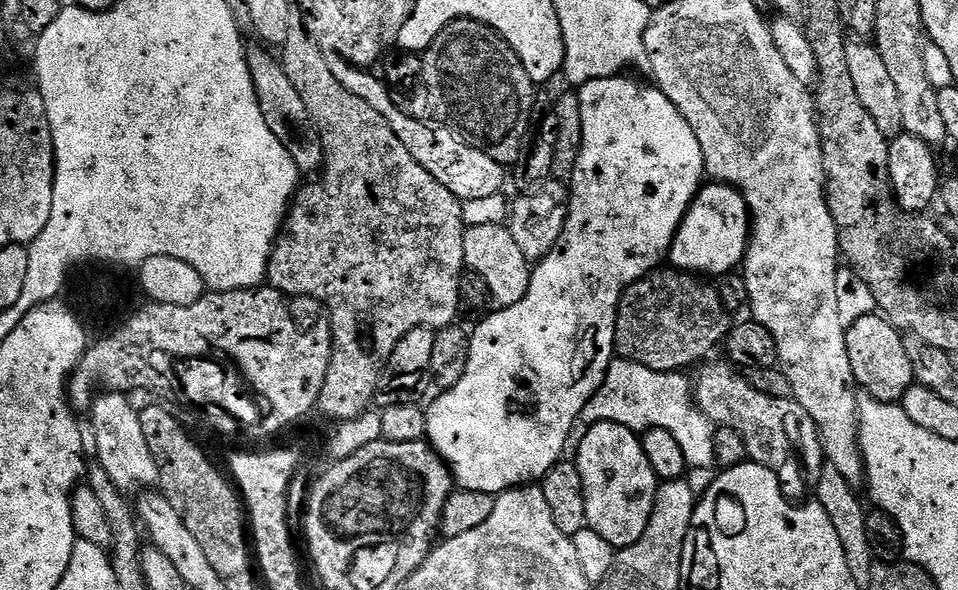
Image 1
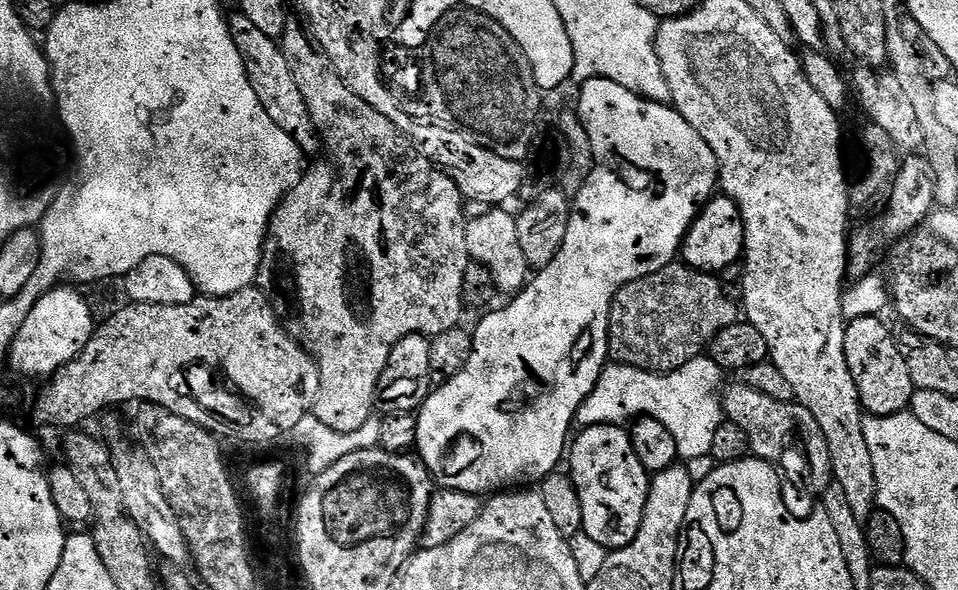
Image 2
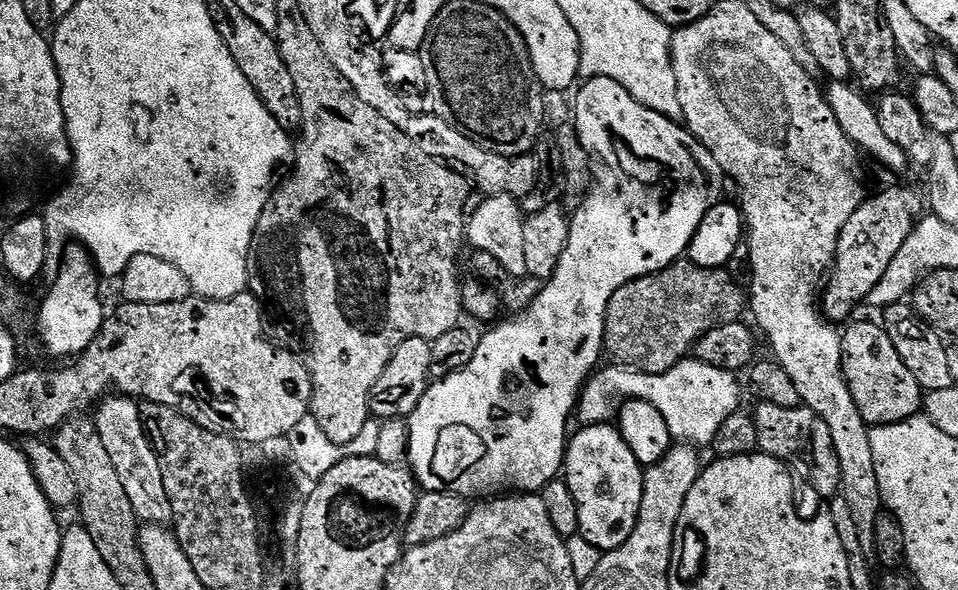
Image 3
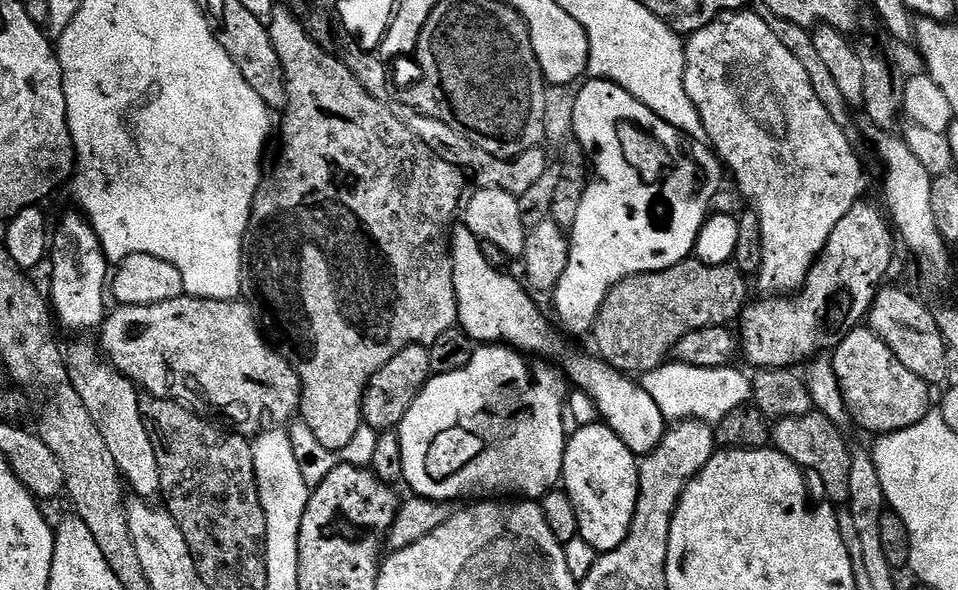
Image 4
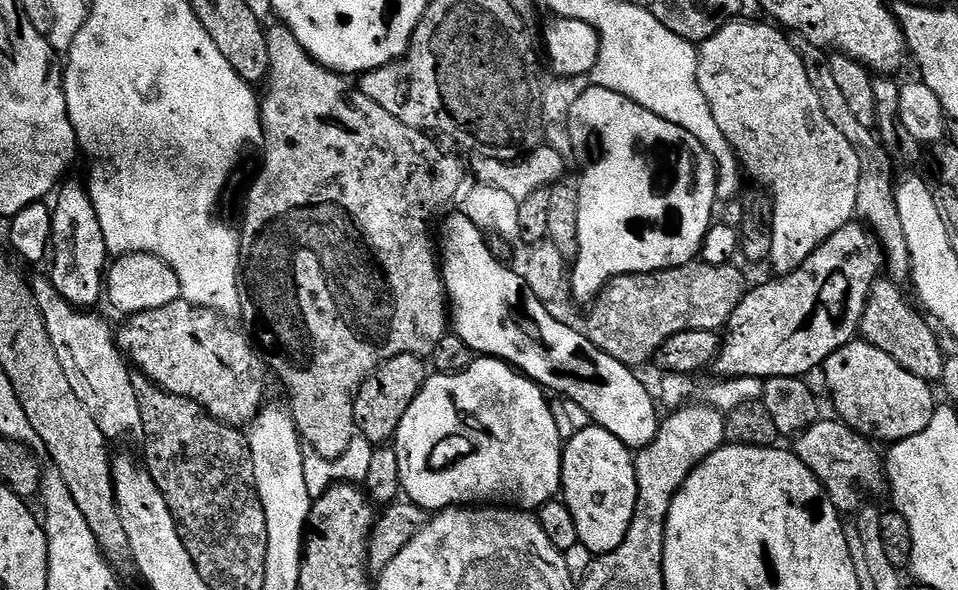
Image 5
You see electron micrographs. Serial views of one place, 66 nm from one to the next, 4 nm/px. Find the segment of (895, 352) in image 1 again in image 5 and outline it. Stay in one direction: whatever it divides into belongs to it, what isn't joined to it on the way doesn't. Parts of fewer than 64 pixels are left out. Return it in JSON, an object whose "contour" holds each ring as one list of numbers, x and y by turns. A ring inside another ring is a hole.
{"contour":[[854,338,846,346,842,346,822,366,824,380,828,383,828,392,832,395,832,404,836,407,835,415,841,424,854,429,866,440,879,442,881,440,884,446,891,446,906,438,914,438,914,434,922,434,926,426,930,426,930,418,934,418,938,401,932,393,933,385,927,380,918,378,910,374,886,350,878,350,878,346,868,344,863,338]]}

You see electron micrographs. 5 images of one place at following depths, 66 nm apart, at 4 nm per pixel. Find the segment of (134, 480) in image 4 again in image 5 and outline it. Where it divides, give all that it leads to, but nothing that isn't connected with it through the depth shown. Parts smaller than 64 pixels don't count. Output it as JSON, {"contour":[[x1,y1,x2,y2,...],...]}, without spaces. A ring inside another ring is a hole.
{"contour":[[51,279,32,280,30,287,38,302,38,310,42,310,50,342,54,342,58,362,62,362,62,370,70,386,74,386,74,394,78,394,82,406,90,410,94,422,98,422,98,430,102,430,110,442,139,433,142,414,138,406,138,394,134,390,129,361,116,345,114,328,102,317,95,316,95,311,78,308,62,298]]}

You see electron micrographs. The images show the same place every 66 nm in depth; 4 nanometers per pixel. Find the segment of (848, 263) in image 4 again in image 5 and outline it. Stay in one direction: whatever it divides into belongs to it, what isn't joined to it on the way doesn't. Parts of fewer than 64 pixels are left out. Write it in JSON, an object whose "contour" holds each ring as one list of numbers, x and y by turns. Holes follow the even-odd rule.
{"contour":[[853,222,842,226,842,230,830,234,830,238,826,238,826,242,822,242,822,246,818,246,818,250,814,250,814,254,810,254,810,258,806,258,806,262,802,262,802,266,798,266,792,272,777,275,775,278,772,278,776,280,768,280,765,284,758,285,757,288,752,286,747,289,741,304,734,310,733,316,729,318,726,327,723,329,720,353,717,354,714,365,714,372,717,372,715,375,729,380,734,378,758,378,759,380,766,381,772,376,796,376,804,378,808,376,807,372,812,372,815,368,817,371,828,361,830,354,834,354,842,346,849,344,859,333,862,314,866,310,866,302,870,298,872,287,875,286,884,267,884,249,881,248,878,237,873,236,867,227,860,222]]}

